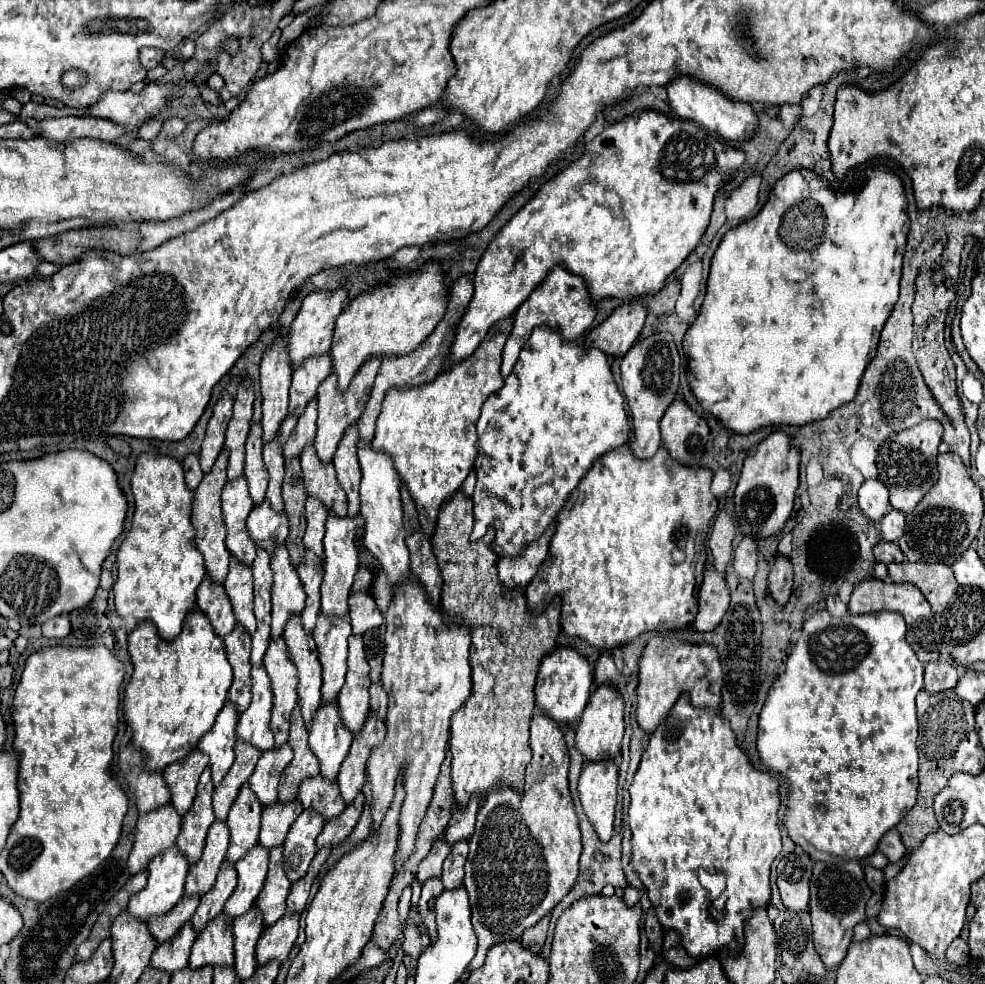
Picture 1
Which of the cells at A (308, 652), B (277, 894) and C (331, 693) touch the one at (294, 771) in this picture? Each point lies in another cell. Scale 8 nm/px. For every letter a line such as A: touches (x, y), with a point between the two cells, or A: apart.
A: touches (302, 718)
B: apart
C: apart

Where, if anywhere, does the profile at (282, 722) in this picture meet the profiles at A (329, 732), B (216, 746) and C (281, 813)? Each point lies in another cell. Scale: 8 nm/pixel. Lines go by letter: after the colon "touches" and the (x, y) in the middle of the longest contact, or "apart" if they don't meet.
A: apart
B: apart
C: apart

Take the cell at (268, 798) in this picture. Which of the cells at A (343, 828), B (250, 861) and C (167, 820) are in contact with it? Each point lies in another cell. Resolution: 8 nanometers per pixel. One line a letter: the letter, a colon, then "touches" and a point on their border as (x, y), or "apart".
A: apart
B: apart
C: apart

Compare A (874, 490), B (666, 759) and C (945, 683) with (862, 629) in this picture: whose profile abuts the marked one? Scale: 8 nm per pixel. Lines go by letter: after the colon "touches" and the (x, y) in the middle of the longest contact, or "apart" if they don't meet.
A: apart
B: touches (775, 775)
C: touches (924, 676)

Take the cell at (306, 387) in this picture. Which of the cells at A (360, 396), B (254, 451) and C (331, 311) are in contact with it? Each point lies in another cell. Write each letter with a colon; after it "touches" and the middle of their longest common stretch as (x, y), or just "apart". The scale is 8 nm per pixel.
A: touches (320, 384)
B: apart
C: touches (308, 359)

